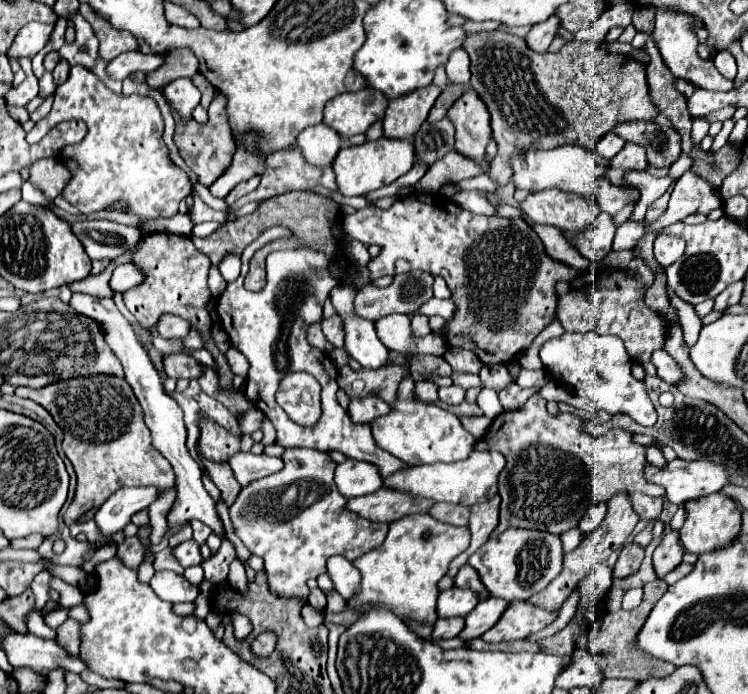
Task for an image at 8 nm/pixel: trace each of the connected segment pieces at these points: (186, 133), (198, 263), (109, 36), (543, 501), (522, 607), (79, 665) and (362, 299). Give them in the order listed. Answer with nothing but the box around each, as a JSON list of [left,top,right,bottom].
[[172,92,236,186],[122,232,232,392],[80,4,138,62],[476,396,664,538],[484,602,556,642],[2,634,88,676],[354,270,432,322]]

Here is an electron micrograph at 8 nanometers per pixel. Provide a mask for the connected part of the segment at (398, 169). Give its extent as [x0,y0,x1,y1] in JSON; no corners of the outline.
[332,138,416,196]

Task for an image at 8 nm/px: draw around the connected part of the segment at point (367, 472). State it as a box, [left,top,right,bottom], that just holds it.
[334,458,382,498]

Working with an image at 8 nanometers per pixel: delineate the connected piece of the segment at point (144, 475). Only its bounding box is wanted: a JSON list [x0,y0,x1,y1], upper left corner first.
[16,374,175,522]

